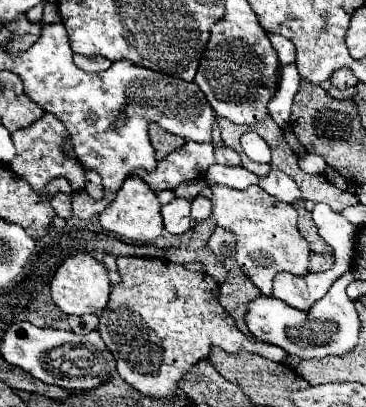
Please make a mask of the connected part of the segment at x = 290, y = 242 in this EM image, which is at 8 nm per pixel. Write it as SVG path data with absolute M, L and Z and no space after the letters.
M205 179L205 185L213 191L213 217L217 225L229 229L237 237L237 263L243 273L259 287L263 295L271 295L273 277L281 271L293 275L307 275L311 249L297 229L297 211L271 195L267 195L259 185L251 185L243 191L211 183Z

